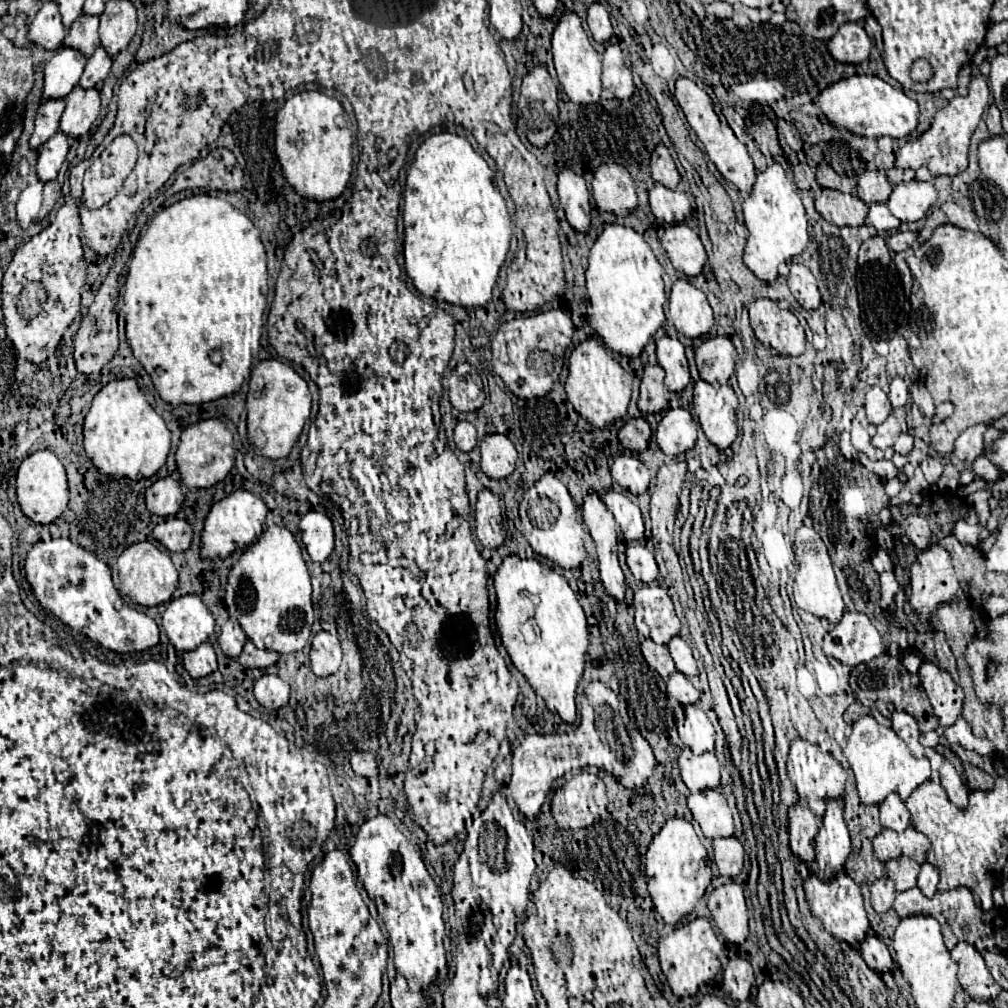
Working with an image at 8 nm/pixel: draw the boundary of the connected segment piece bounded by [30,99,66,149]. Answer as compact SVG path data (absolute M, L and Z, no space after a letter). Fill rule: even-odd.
M48 99L40 105L38 117L36 117L36 129L30 137L30 147L38 149L42 143L46 143L58 131L64 107L66 107L64 99Z

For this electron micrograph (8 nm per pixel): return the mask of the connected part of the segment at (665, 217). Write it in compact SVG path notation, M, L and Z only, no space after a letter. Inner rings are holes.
M656 183L654 189L650 191L650 207L656 219L668 225L682 221L692 211L690 201L684 195L684 191L674 191L660 183Z

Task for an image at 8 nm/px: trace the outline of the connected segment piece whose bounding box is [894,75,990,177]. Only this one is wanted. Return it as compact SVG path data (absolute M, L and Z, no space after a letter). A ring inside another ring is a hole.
M982 75L972 77L970 81L970 93L966 97L954 97L944 109L940 109L934 117L934 123L926 133L922 133L918 139L908 141L904 147L895 153L894 166L901 169L918 169L918 167L928 167L928 171L938 177L938 175L958 175L968 167L968 147L970 147L970 137L974 129L978 127L984 109L990 105L990 91L988 83Z

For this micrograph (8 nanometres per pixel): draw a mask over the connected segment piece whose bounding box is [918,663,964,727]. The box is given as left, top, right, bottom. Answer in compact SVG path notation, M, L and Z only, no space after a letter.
M922 663L918 675L940 723L944 727L952 725L958 719L964 703L964 691L960 689L960 685L952 681L950 673L934 667L932 663Z

